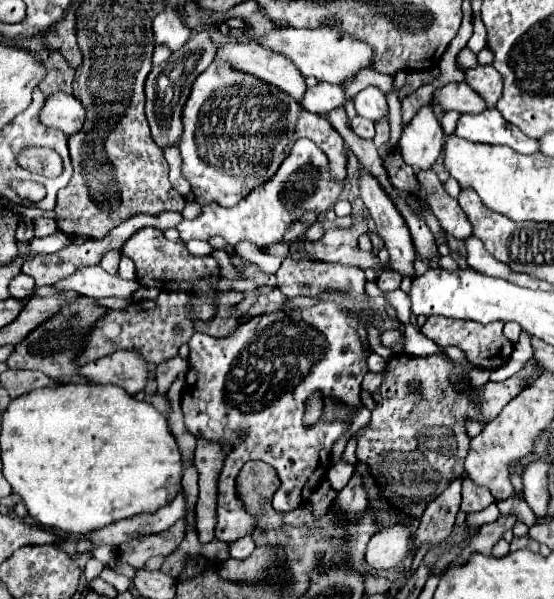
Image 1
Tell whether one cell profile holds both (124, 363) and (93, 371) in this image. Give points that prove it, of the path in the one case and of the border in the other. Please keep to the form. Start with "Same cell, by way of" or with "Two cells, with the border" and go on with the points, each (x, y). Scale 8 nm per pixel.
Same cell, by way of (117, 359), (96, 371)

